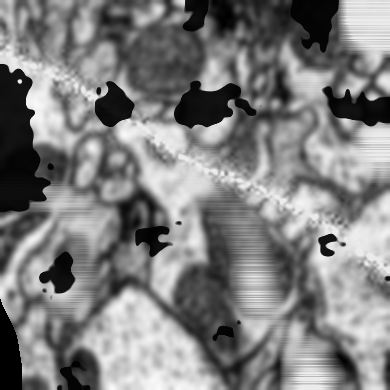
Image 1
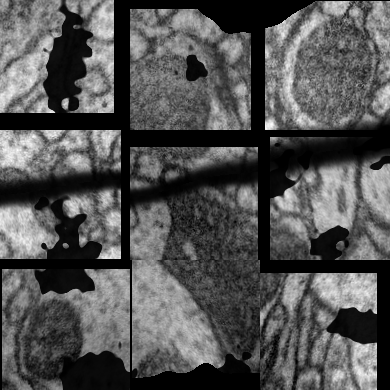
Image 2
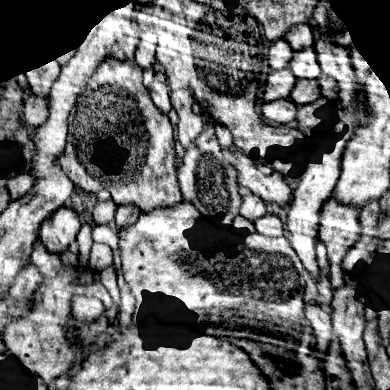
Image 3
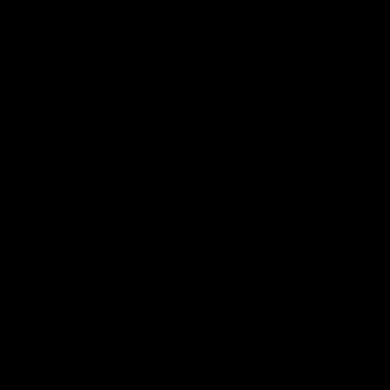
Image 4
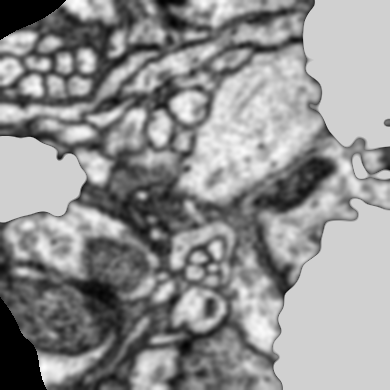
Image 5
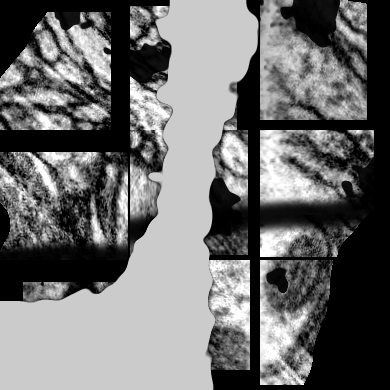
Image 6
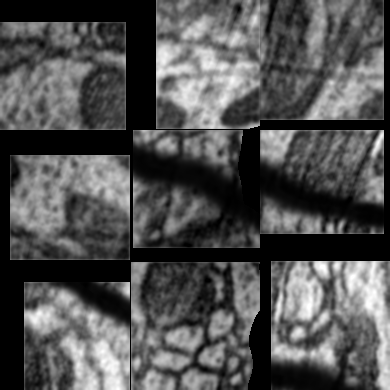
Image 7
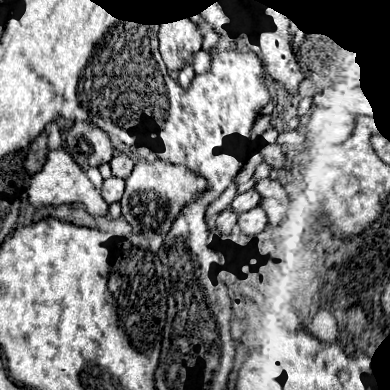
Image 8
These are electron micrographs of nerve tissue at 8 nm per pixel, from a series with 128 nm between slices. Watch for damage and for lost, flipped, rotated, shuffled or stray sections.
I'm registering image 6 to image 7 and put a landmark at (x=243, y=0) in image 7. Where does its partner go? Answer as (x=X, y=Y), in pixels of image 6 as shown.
(x=360, y=68)

